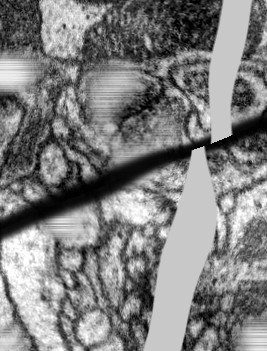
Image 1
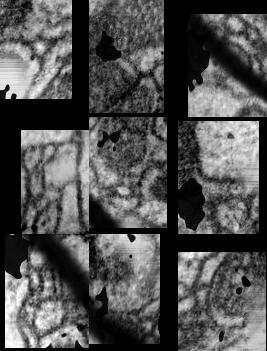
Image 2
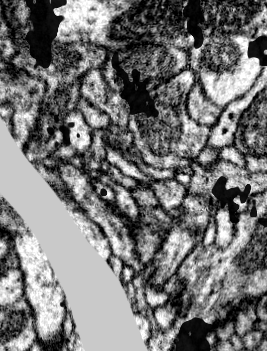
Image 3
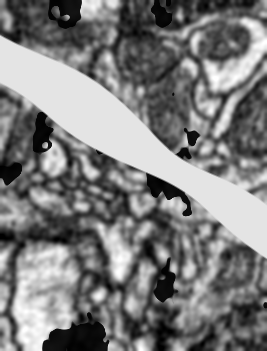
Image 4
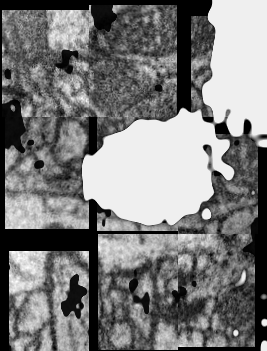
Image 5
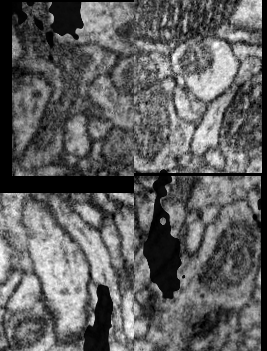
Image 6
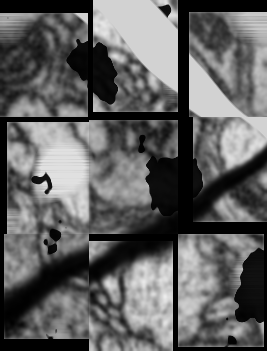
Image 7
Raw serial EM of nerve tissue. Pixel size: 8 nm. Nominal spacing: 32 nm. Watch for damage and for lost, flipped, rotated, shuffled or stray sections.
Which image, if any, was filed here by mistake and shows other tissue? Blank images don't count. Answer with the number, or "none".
7

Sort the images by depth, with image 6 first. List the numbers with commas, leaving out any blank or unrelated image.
6, 3, 4, 1, 2, 5

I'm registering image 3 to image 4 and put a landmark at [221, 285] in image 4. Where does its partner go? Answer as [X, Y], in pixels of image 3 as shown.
[251, 260]

